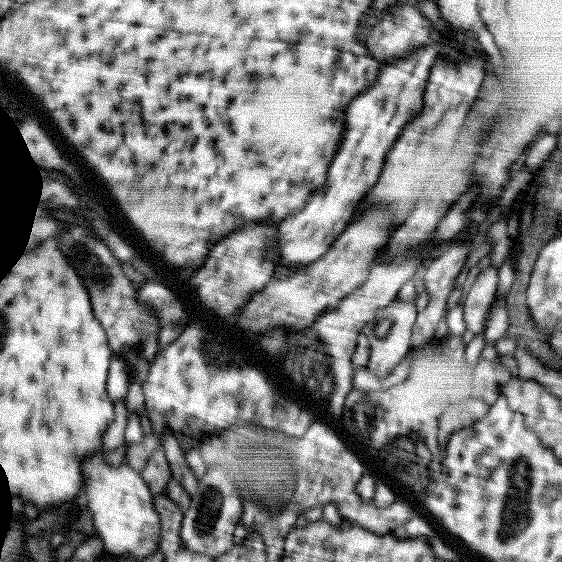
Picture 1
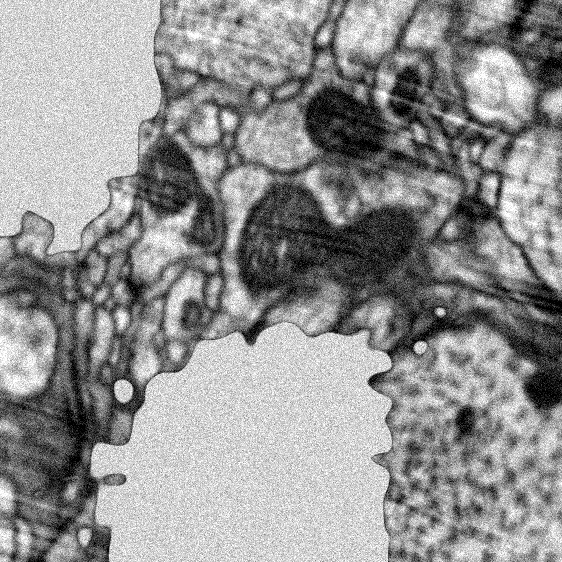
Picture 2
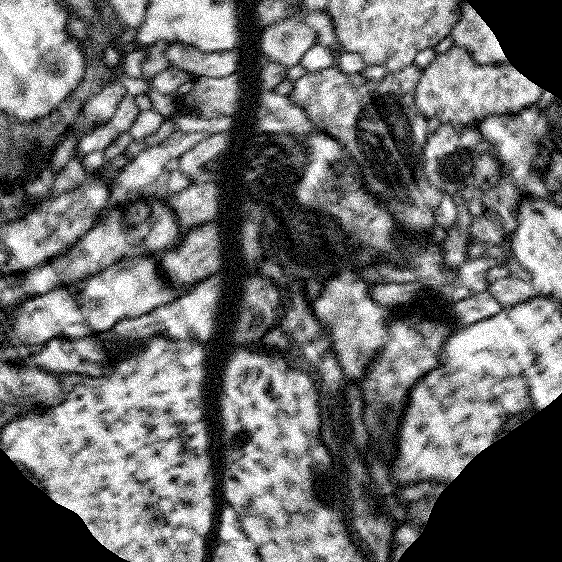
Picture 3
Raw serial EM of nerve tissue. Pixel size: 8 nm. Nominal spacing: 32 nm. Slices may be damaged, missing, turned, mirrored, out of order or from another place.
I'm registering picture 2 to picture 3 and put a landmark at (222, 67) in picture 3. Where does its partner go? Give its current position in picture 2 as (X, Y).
(135, 233)

